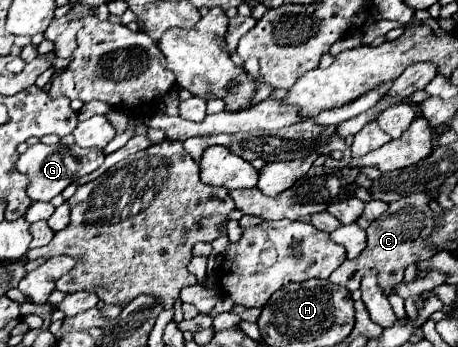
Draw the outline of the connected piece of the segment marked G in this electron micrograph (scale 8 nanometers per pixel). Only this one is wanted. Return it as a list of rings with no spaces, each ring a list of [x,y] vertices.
[[[36,143],[36,145],[28,147],[28,151],[24,155],[20,155],[20,159],[16,163],[16,169],[30,179],[28,197],[32,201],[50,201],[52,197],[62,193],[72,181],[76,181],[82,175],[88,175],[88,173],[96,171],[102,163],[104,163],[104,151],[96,149],[96,147],[82,149],[78,145]]]

